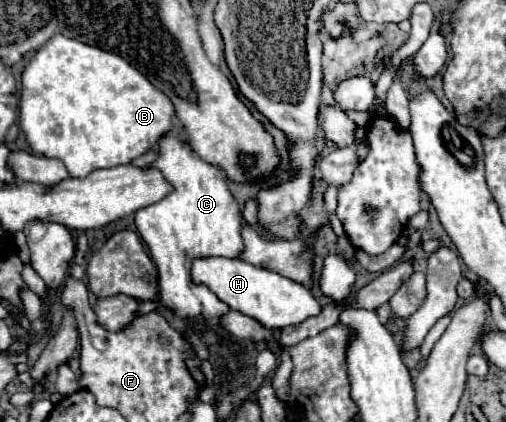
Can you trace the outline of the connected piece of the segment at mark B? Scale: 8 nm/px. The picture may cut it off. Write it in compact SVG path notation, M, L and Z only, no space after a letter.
M62 34L52 36L24 68L18 109L19 127L26 134L26 142L32 150L36 154L62 160L72 178L88 176L96 168L128 164L146 154L164 134L170 132L174 118L174 104L170 104L170 98L154 88L150 80L146 80L146 76L124 58L78 40L70 40Z

